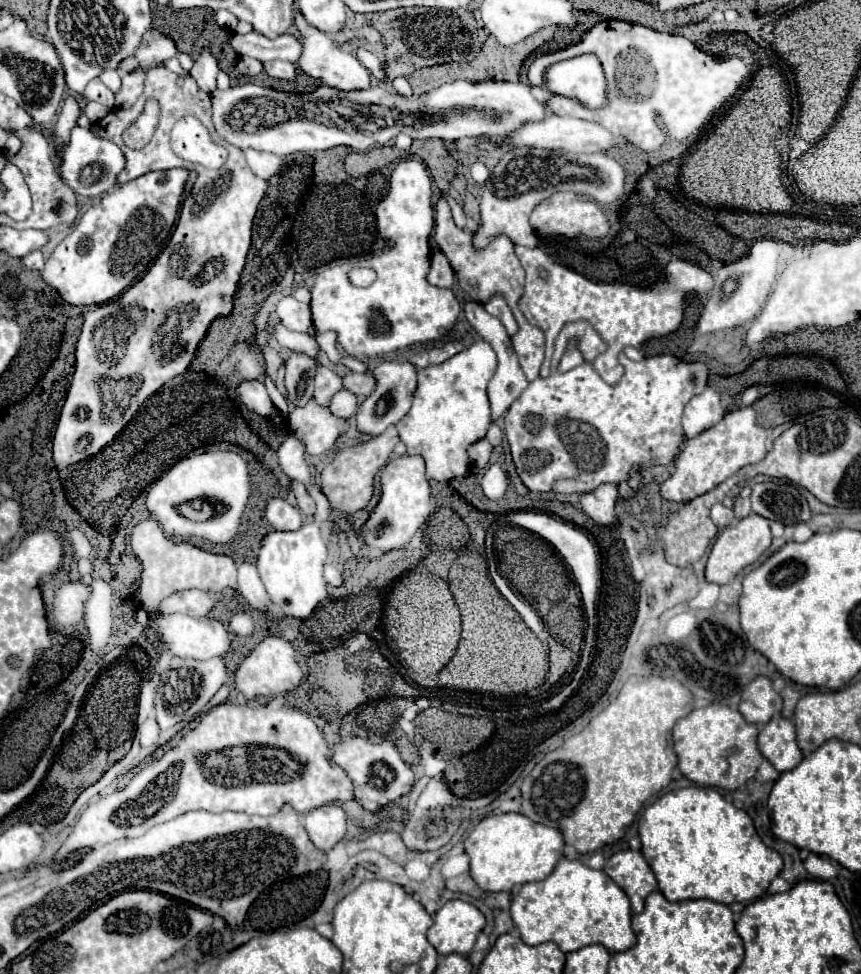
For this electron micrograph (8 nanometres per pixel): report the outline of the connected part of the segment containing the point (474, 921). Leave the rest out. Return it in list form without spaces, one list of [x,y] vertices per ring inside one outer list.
[[[450,900],[436,912],[434,924],[428,930],[428,942],[438,954],[468,956],[484,924],[486,920],[476,906],[462,900]]]

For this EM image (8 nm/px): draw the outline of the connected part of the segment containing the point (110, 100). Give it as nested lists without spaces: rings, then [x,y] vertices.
[[[94,78],[94,80],[88,82],[88,86],[84,90],[84,96],[88,100],[92,100],[92,102],[100,102],[100,104],[104,104],[108,108],[114,108],[114,96],[112,96],[112,92],[98,78]]]

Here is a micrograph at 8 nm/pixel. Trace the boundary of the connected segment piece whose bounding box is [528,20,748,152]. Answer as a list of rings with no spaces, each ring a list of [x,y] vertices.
[[[602,20],[592,26],[578,44],[538,56],[528,70],[530,84],[544,86],[544,74],[548,66],[560,62],[562,58],[580,56],[586,52],[596,54],[604,68],[608,104],[598,110],[588,110],[582,108],[582,104],[576,100],[552,96],[546,104],[548,110],[558,116],[598,122],[646,152],[658,150],[668,140],[693,138],[696,141],[704,130],[704,124],[722,108],[722,104],[740,88],[742,80],[748,76],[748,66],[744,60],[736,56],[716,58],[708,52],[702,52],[680,34],[656,32],[626,20]]]

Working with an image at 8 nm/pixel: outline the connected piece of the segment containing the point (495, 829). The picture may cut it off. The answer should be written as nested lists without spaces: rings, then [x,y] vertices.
[[[512,812],[512,814],[494,814],[482,818],[464,840],[464,850],[470,856],[470,876],[478,884],[478,888],[482,888],[484,892],[510,892],[518,884],[544,880],[560,860],[564,850],[564,840],[556,828],[536,824],[526,816]]]

